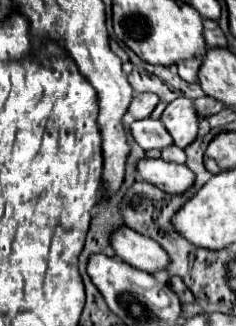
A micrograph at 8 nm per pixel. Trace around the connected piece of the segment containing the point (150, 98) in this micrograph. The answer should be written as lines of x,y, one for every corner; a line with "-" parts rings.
136,94
132,106
130,106
130,112
134,116
134,120
142,120
142,118
148,118
154,108
158,106
160,98
156,94

